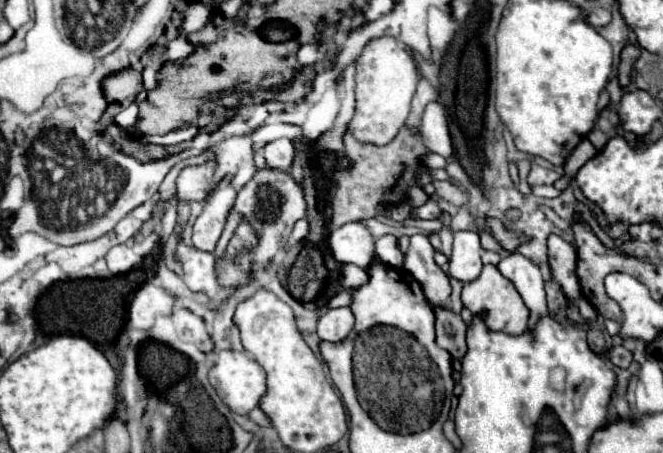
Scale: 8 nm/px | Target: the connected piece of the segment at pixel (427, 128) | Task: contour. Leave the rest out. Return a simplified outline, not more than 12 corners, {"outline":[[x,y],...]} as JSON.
{"outline":[[445,109],[423,111],[423,143],[443,157],[453,153]]}

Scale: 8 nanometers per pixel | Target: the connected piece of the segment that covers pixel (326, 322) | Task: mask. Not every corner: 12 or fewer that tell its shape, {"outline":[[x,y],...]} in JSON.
{"outline":[[349,307],[327,309],[321,341],[343,341],[355,325]]}

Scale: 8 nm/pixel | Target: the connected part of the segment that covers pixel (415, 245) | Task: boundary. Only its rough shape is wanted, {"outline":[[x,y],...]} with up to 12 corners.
{"outline":[[413,235],[403,269],[433,305],[449,303],[449,279],[425,235]]}

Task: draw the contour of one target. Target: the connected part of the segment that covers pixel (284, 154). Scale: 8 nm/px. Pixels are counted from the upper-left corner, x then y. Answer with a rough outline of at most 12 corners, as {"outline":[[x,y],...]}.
{"outline":[[287,137],[263,147],[267,165],[287,171],[295,157]]}

